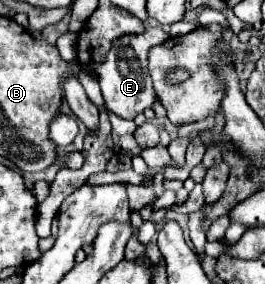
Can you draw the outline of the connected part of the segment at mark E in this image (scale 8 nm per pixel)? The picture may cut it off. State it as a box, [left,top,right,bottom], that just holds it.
[98,27,168,119]

